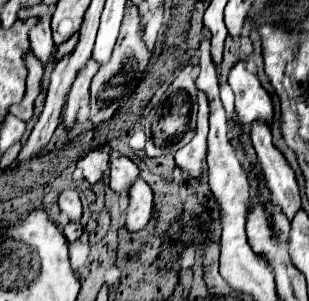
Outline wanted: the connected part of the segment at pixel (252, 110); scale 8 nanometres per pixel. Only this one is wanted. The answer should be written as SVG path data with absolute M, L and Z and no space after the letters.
M236 62L230 68L228 84L234 90L236 98L236 122L242 128L250 128L254 120L266 120L272 122L272 98L268 92L260 86L258 76L246 70L246 62Z

